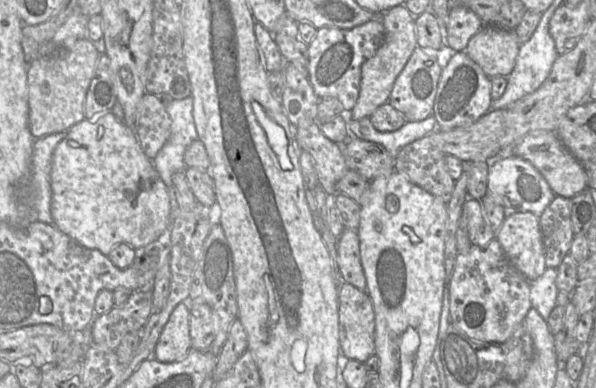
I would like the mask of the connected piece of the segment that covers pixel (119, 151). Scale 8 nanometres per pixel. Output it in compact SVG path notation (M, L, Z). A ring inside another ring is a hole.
M111 112L101 114L92 120L84 118L66 132L65 138L57 144L53 152L51 191L52 198L50 211L53 225L81 246L88 249L97 249L107 256L112 249L120 243L126 243L136 251L145 250L147 249L147 246L154 246L155 242L161 242L165 238L167 231L170 230L172 222L170 188L159 176L153 161L144 153L134 130L127 126L123 121L118 120Z

